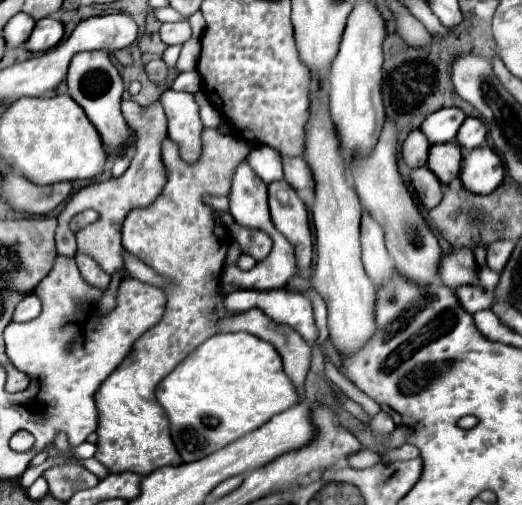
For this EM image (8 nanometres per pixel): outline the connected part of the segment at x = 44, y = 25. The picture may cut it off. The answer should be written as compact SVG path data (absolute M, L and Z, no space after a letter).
M42 18L36 22L36 26L34 26L34 30L24 46L30 52L46 52L62 40L62 34L64 34L64 26L60 20Z

